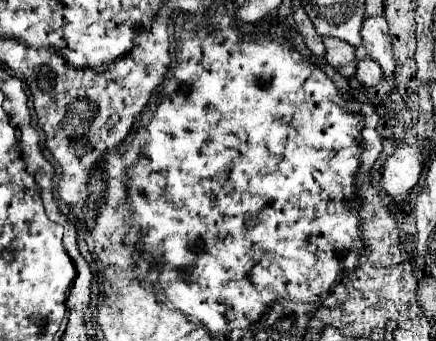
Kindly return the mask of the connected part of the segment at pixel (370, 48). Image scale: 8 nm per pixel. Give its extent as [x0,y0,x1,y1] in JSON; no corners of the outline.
[357,16,395,78]

